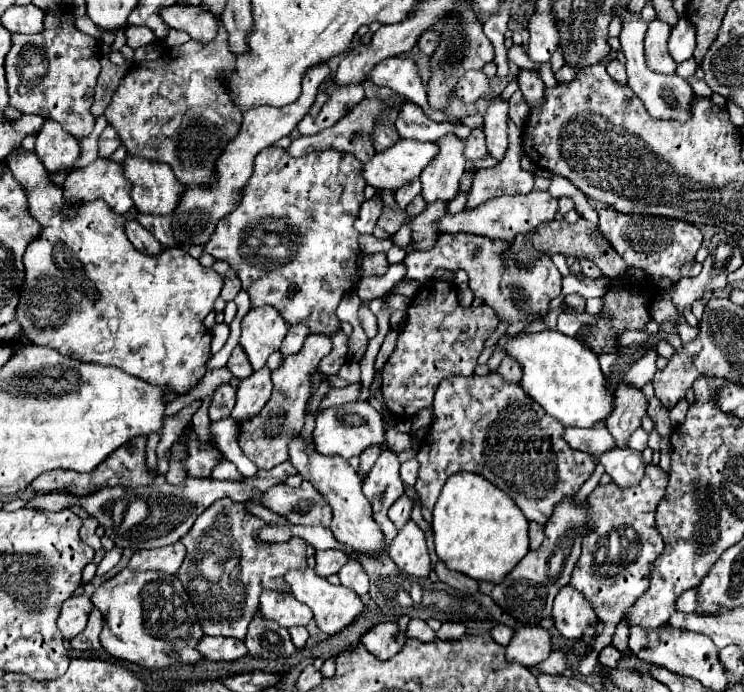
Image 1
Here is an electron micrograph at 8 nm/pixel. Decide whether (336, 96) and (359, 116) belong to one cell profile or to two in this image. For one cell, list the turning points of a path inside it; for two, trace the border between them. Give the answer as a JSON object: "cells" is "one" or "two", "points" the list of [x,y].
{"cells":"two","points":[[297,135],[312,136],[327,128],[331,128],[343,116],[346,116],[351,108],[354,108],[363,98],[366,98]]}

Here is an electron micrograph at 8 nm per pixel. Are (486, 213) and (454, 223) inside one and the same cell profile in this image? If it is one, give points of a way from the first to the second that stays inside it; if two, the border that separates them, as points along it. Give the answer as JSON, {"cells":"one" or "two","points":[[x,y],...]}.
{"cells":"one","points":[[470,219]]}

